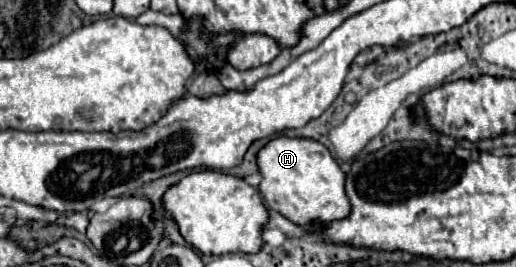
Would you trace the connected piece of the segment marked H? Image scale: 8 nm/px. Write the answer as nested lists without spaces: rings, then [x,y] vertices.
[[[288,136],[272,138],[256,154],[256,164],[262,176],[258,190],[264,198],[264,204],[288,220],[300,226],[310,226],[314,220],[328,224],[350,214],[350,202],[344,192],[346,176],[328,148],[318,140]]]

